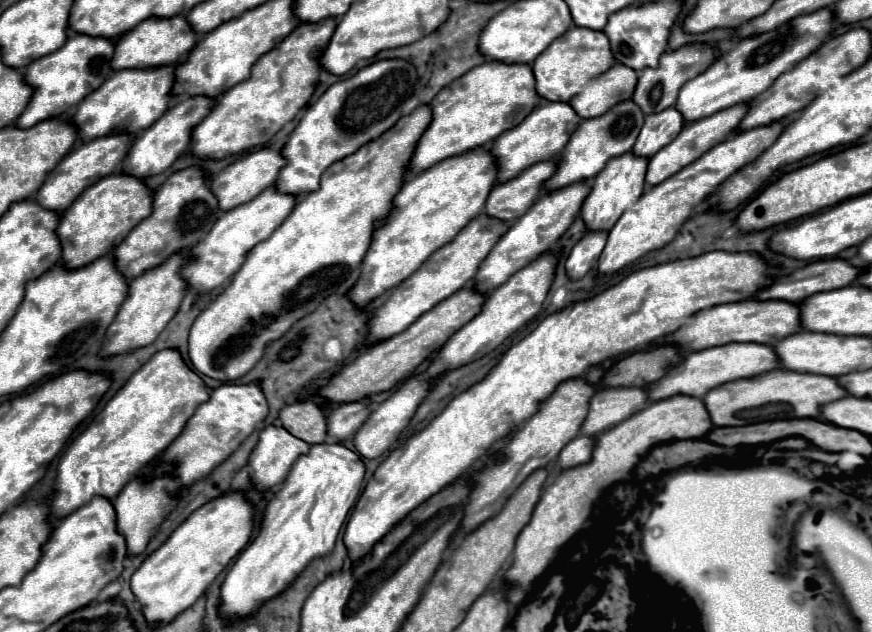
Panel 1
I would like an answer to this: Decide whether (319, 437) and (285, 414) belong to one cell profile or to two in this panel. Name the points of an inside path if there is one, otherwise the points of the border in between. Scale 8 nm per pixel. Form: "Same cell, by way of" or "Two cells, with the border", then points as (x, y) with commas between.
Same cell, by way of (310, 437)

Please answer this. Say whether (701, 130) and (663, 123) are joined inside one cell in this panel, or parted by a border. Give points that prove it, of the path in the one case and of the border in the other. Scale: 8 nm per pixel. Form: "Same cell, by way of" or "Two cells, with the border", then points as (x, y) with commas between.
Two cells, with the border (648, 159), (657, 152), (660, 152), (661, 148), (673, 142), (685, 124)

